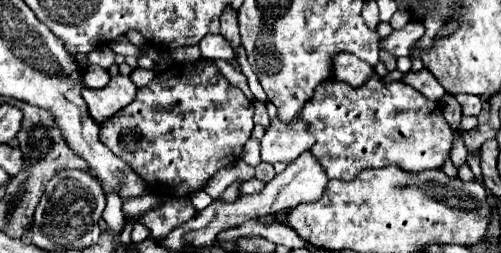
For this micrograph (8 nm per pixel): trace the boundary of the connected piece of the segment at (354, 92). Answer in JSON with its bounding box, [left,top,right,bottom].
[302,74,452,180]

